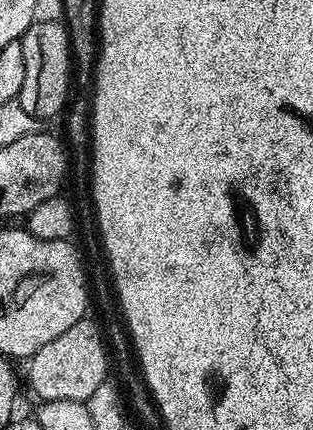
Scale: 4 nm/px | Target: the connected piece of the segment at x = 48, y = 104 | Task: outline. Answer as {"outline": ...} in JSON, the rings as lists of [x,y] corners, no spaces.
{"outline":[[[36,19],[21,38],[25,50],[25,83],[21,86],[18,102],[25,114],[50,122],[59,111],[68,107],[67,95],[71,92],[73,57],[71,38],[66,23],[55,20]]]}

